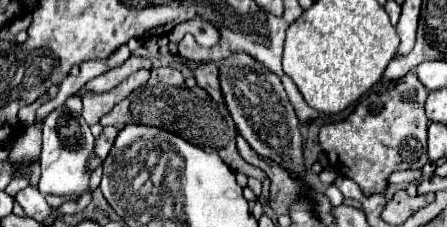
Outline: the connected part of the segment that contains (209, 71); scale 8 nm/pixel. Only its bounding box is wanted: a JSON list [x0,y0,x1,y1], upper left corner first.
[194,61,222,103]

